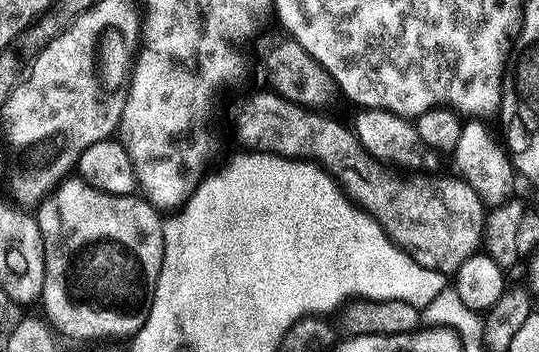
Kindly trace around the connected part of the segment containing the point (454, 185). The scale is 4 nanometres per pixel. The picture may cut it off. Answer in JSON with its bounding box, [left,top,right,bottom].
[236,93,486,272]

